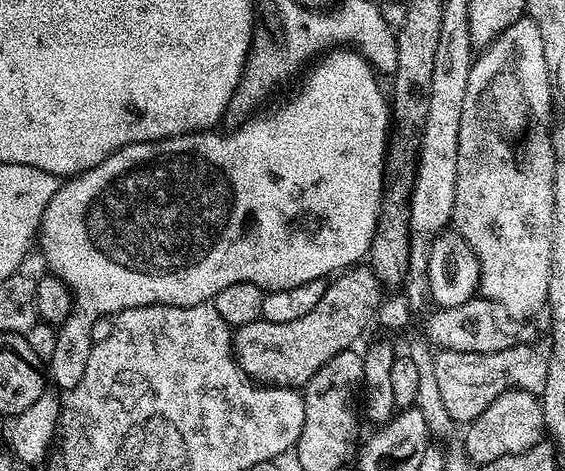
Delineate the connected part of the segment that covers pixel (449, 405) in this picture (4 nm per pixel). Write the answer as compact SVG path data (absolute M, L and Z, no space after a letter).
M527 344L504 348L500 352L456 352L455 350L438 350L434 355L436 385L440 387L440 396L444 399L444 408L455 423L469 424L474 421L496 396L509 390L523 390L541 395L548 368L547 359L538 350Z

